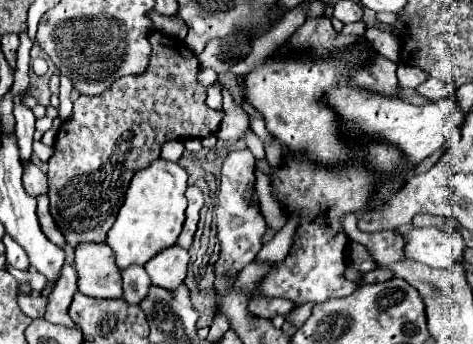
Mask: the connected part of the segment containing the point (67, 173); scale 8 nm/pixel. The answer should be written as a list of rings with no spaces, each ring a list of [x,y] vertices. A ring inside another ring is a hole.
[[[161,30],[149,34],[151,58],[143,74],[125,76],[113,82],[111,88],[97,96],[79,96],[73,104],[73,116],[65,120],[59,128],[55,140],[55,154],[49,160],[49,200],[51,216],[57,228],[63,232],[65,242],[77,246],[77,242],[103,242],[109,228],[115,222],[115,216],[123,204],[127,186],[137,170],[147,168],[153,160],[159,158],[161,146],[167,140],[187,140],[187,138],[205,138],[219,130],[223,114],[211,110],[205,104],[207,88],[199,84],[199,60],[185,46],[183,40],[167,36]]]

